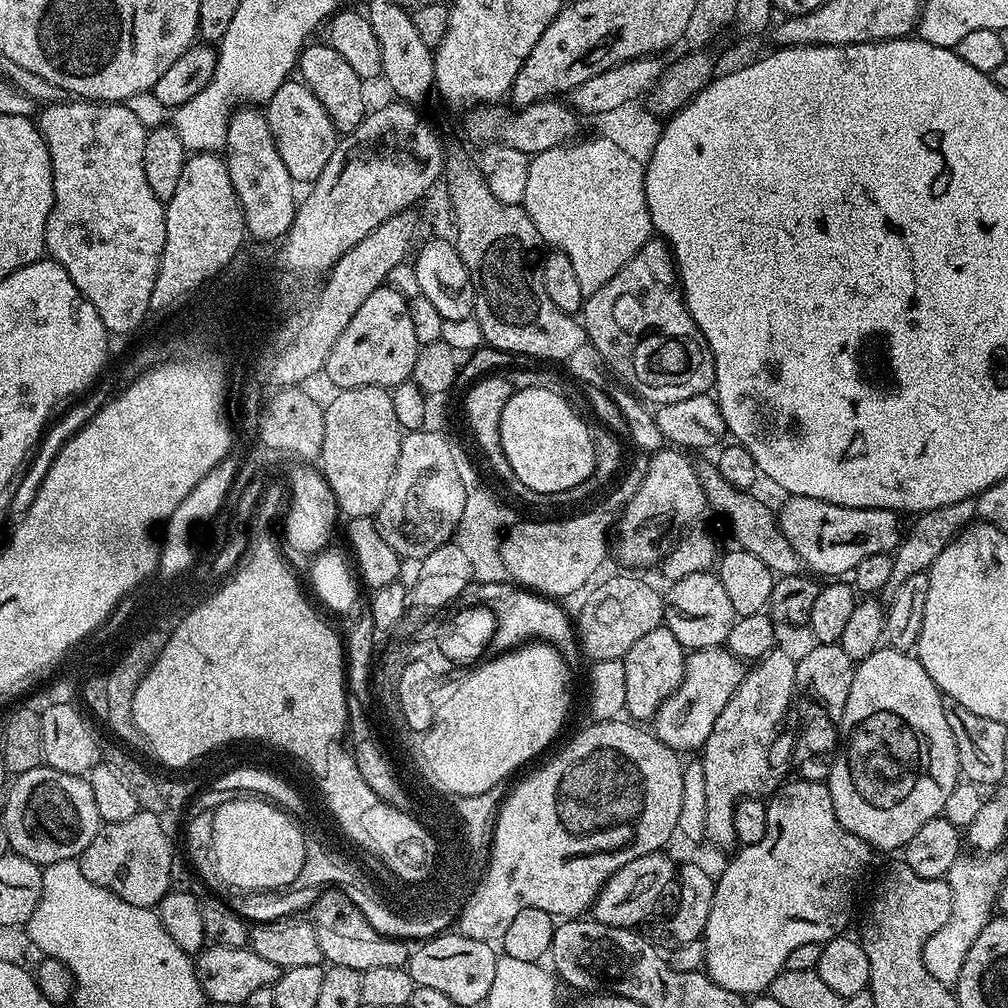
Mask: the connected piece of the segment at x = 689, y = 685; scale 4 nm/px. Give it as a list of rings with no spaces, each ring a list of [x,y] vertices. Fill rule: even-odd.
[[[727,647],[697,648],[687,653],[684,661],[684,677],[678,686],[660,704],[660,710],[654,717],[654,734],[666,746],[676,752],[687,754],[703,749],[706,738],[710,738],[710,730],[714,730],[714,722],[718,722],[718,714],[726,702],[738,690],[744,680],[746,664],[736,659]]]

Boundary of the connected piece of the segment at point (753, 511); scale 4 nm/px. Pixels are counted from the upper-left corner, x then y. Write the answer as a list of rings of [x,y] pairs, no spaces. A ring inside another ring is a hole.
[[[715,463],[700,464],[698,471],[700,481],[704,487],[704,498],[709,509],[712,508],[728,523],[728,528],[732,531],[732,536],[736,539],[735,543],[742,550],[754,554],[764,565],[772,571],[773,577],[781,576],[799,576],[802,572],[802,565],[798,554],[794,554],[794,546],[786,542],[786,536],[782,534],[778,523],[778,516],[775,511],[772,512],[759,500],[752,496],[751,491],[735,488],[722,478],[722,474],[716,469]]]

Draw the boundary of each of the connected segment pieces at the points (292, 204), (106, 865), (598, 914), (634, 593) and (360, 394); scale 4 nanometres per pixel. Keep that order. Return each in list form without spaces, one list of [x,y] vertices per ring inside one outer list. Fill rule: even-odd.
[[[244,106],[233,111],[222,155],[228,165],[234,194],[238,194],[242,206],[247,235],[251,239],[253,236],[256,242],[279,241],[287,236],[296,217],[298,184],[290,178],[290,170],[282,163],[274,134],[270,134],[267,115],[259,107]]]
[[[141,810],[134,818],[126,818],[126,822],[101,823],[90,846],[80,853],[78,863],[82,874],[98,887],[108,888],[118,898],[130,902],[130,906],[155,909],[173,887],[172,840],[154,814]]]
[[[661,850],[642,854],[642,858],[634,858],[634,862],[626,862],[622,870],[615,872],[602,886],[602,890],[592,903],[590,912],[595,919],[606,926],[635,929],[656,908],[656,903],[664,896],[668,887],[673,887],[678,876],[677,861],[667,856],[667,851]]]
[[[612,576],[604,580],[584,600],[580,617],[574,620],[574,631],[580,637],[580,650],[589,661],[623,660],[638,638],[664,624],[666,600],[652,584],[636,576]]]
[[[346,388],[325,407],[318,468],[333,491],[339,511],[348,520],[375,517],[392,485],[401,439],[402,429],[387,388]]]

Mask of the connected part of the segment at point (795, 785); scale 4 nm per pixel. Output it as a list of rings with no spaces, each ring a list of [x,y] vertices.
[[[793,778],[779,788],[780,785],[767,801],[766,835],[762,842],[743,845],[718,876],[710,918],[702,937],[703,971],[718,986],[726,986],[726,990],[734,990],[745,998],[770,987],[776,975],[784,971],[786,958],[797,946],[806,946],[806,942],[823,946],[847,929],[844,927],[852,916],[856,883],[874,857],[873,849],[862,838],[850,834],[838,822],[827,783]]]

